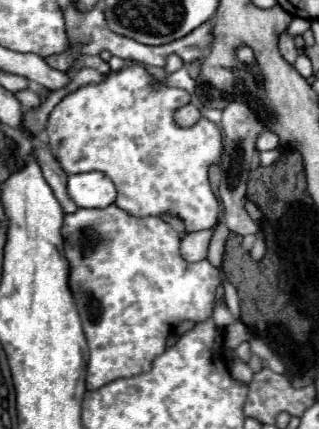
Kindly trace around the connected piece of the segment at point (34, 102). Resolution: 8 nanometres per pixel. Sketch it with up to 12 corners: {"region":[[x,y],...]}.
{"region":[[34,91],[16,93],[28,109],[40,107],[40,97]]}

